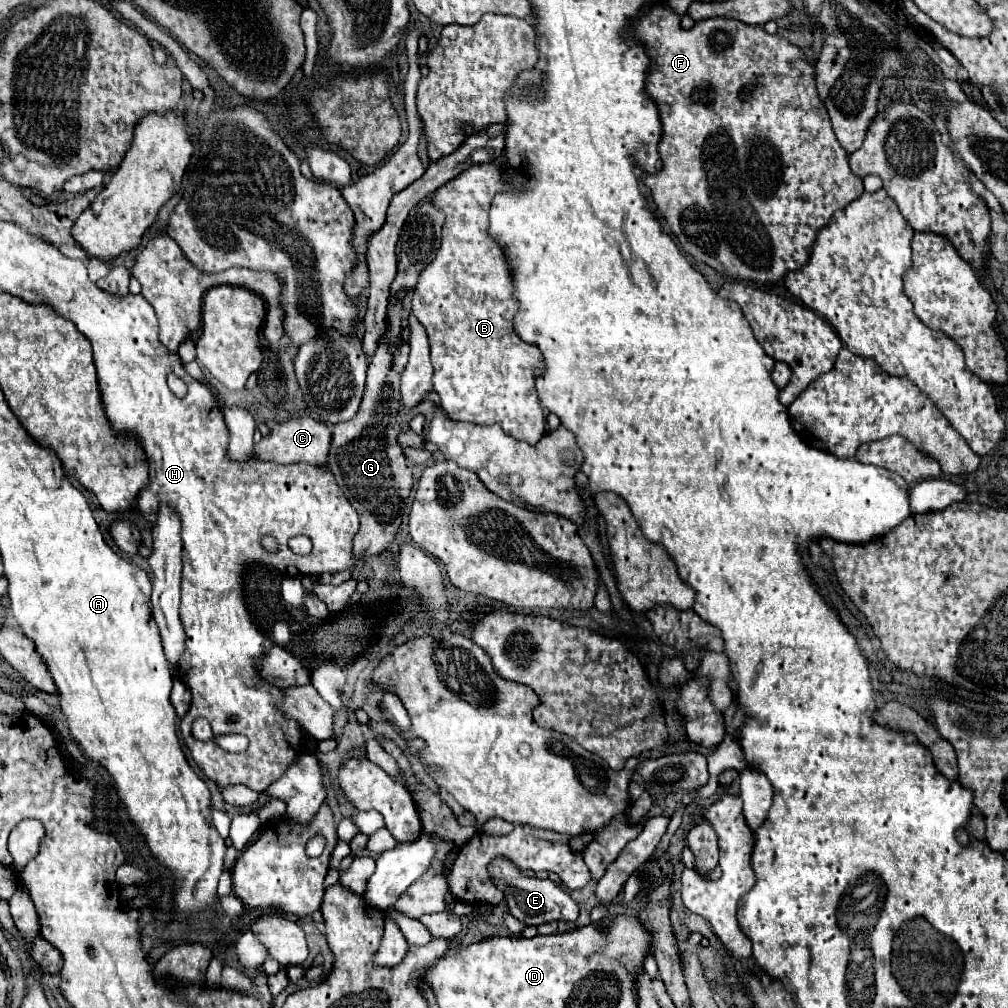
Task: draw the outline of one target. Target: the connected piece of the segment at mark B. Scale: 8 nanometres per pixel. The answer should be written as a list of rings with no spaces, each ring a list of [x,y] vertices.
[[[489,162],[469,166],[433,194],[435,206],[439,206],[439,210],[445,214],[443,240],[435,260],[419,274],[417,286],[413,290],[413,314],[429,336],[431,362],[435,368],[433,390],[439,394],[445,414],[451,420],[473,424],[501,424],[509,436],[535,444],[545,434],[545,416],[535,390],[535,370],[543,366],[543,358],[535,346],[525,344],[513,332],[511,318],[515,316],[517,302],[511,296],[513,282],[507,258],[487,236],[491,200],[507,186],[509,184],[503,180],[501,170]]]

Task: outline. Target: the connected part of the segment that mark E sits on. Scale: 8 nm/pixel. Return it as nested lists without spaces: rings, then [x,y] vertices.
[[[497,858],[487,868],[491,872],[491,878],[495,880],[495,886],[505,892],[505,900],[509,902],[511,914],[525,922],[527,926],[539,926],[545,922],[575,922],[579,918],[579,906],[577,902],[565,892],[561,886],[553,884],[551,880],[537,880],[527,878],[521,870],[517,870],[509,860]]]

